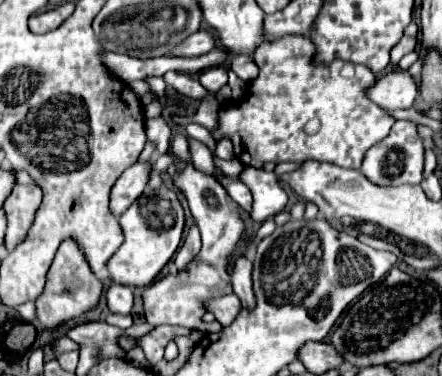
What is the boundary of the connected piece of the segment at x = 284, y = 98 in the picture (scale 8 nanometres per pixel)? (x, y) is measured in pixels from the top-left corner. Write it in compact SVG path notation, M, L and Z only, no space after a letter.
M284 36L272 42L260 44L254 52L254 62L260 66L258 78L248 84L246 94L240 100L226 102L218 110L218 126L210 132L216 142L230 138L234 144L234 156L252 168L262 168L268 162L332 162L344 168L360 168L364 154L384 136L388 136L396 122L388 112L366 98L366 90L376 82L376 76L362 64L346 60L334 60L332 64L314 62L316 46L304 36Z

